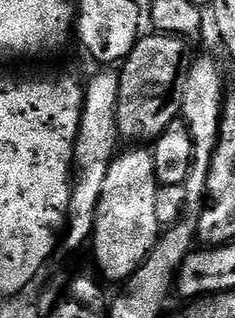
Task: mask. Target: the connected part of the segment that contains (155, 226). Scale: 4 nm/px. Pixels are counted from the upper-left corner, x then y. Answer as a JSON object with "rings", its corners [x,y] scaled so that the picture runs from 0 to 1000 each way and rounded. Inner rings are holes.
{"rings":[[[626,462],[545,469],[557,469],[545,481],[511,478],[472,509],[404,679],[404,821],[438,855],[443,887],[553,877],[660,786],[685,742],[677,645],[660,635],[685,585],[660,557],[647,472]]]}

